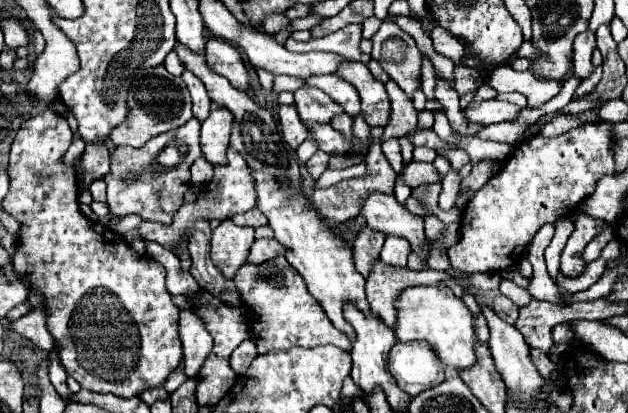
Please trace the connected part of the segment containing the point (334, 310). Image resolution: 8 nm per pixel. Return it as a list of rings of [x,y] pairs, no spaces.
[[[260,171],[252,173],[254,187],[256,187],[256,207],[268,217],[268,225],[274,231],[274,239],[280,241],[288,251],[286,259],[288,263],[304,277],[306,287],[310,295],[322,305],[324,313],[332,321],[332,325],[348,335],[350,343],[356,341],[356,333],[352,325],[344,319],[344,305],[352,303],[360,313],[370,315],[370,305],[366,301],[364,291],[364,277],[354,269],[352,263],[352,249],[312,211],[312,205],[308,203],[306,195],[298,195],[294,189],[284,189],[276,185],[276,181],[270,175],[264,175]]]

